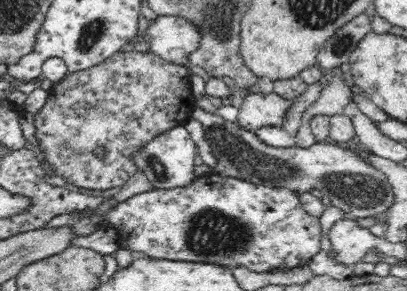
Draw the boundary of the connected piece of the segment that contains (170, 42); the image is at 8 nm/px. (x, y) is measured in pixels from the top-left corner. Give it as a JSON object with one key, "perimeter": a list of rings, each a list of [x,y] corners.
{"perimeter":[[[156,16],[145,27],[143,39],[149,50],[162,59],[183,65],[199,47],[200,33],[192,23],[178,16]]]}

